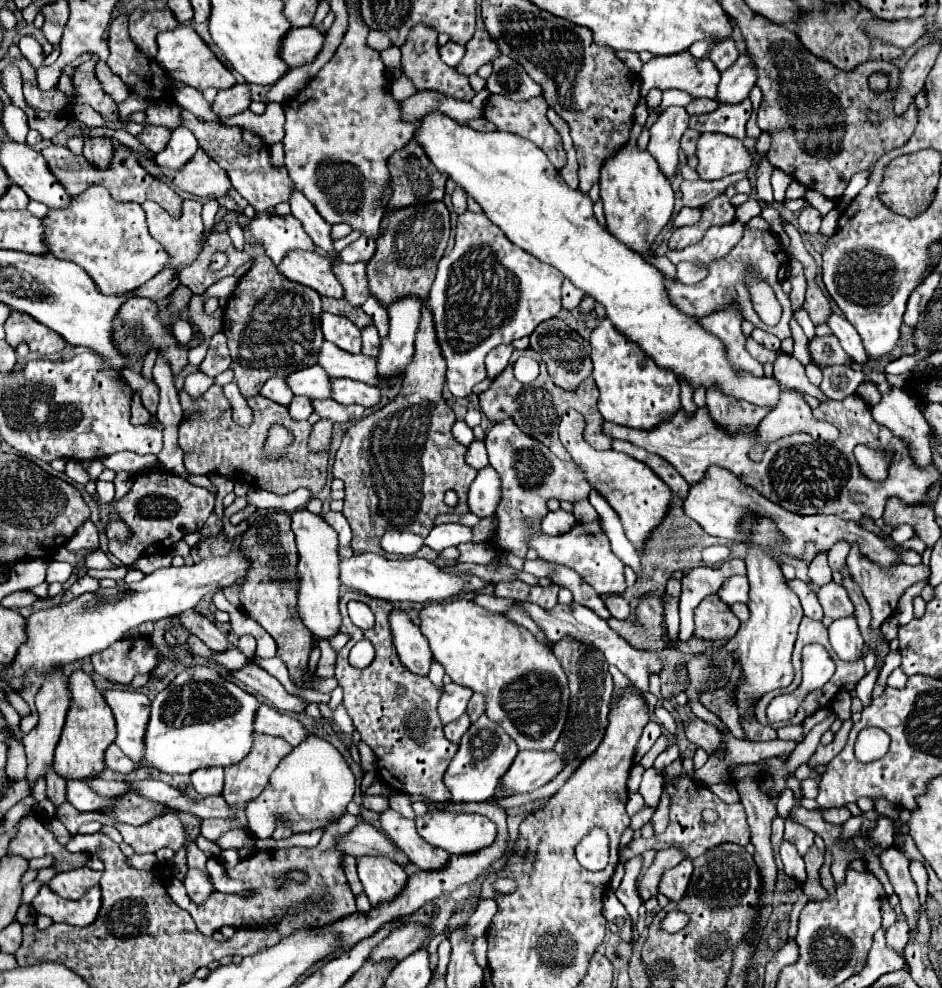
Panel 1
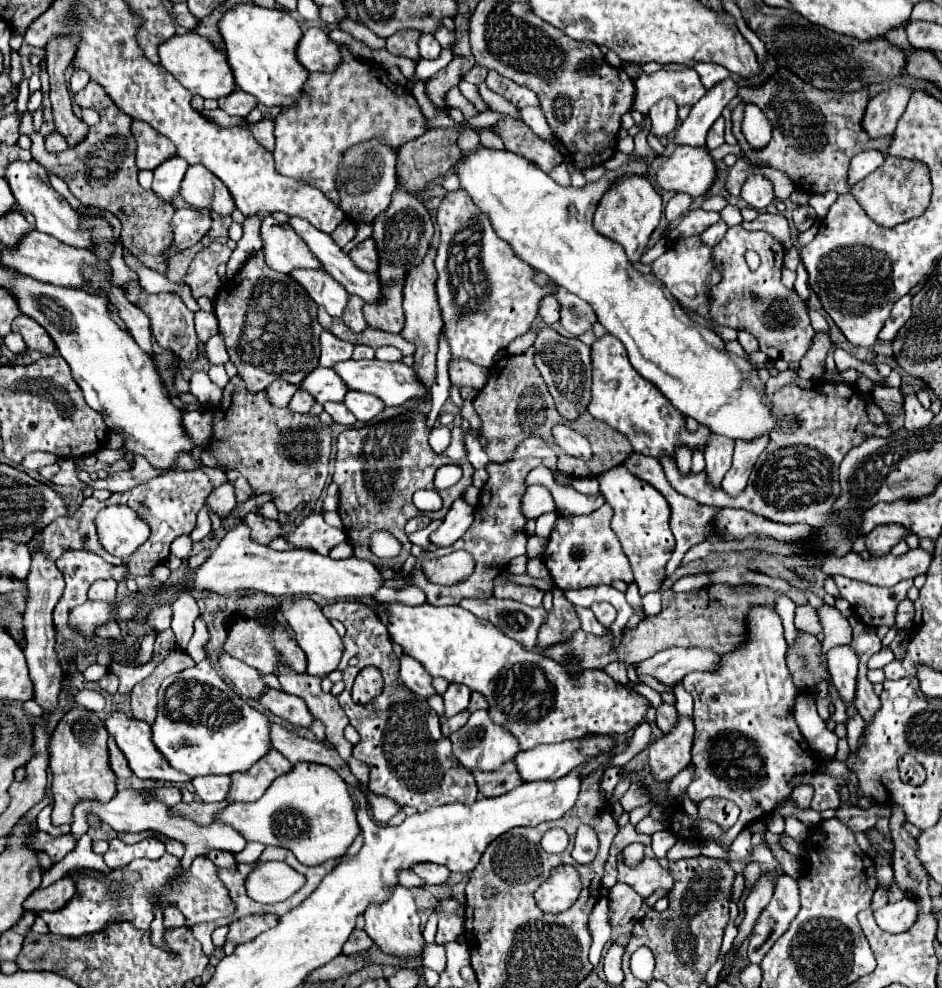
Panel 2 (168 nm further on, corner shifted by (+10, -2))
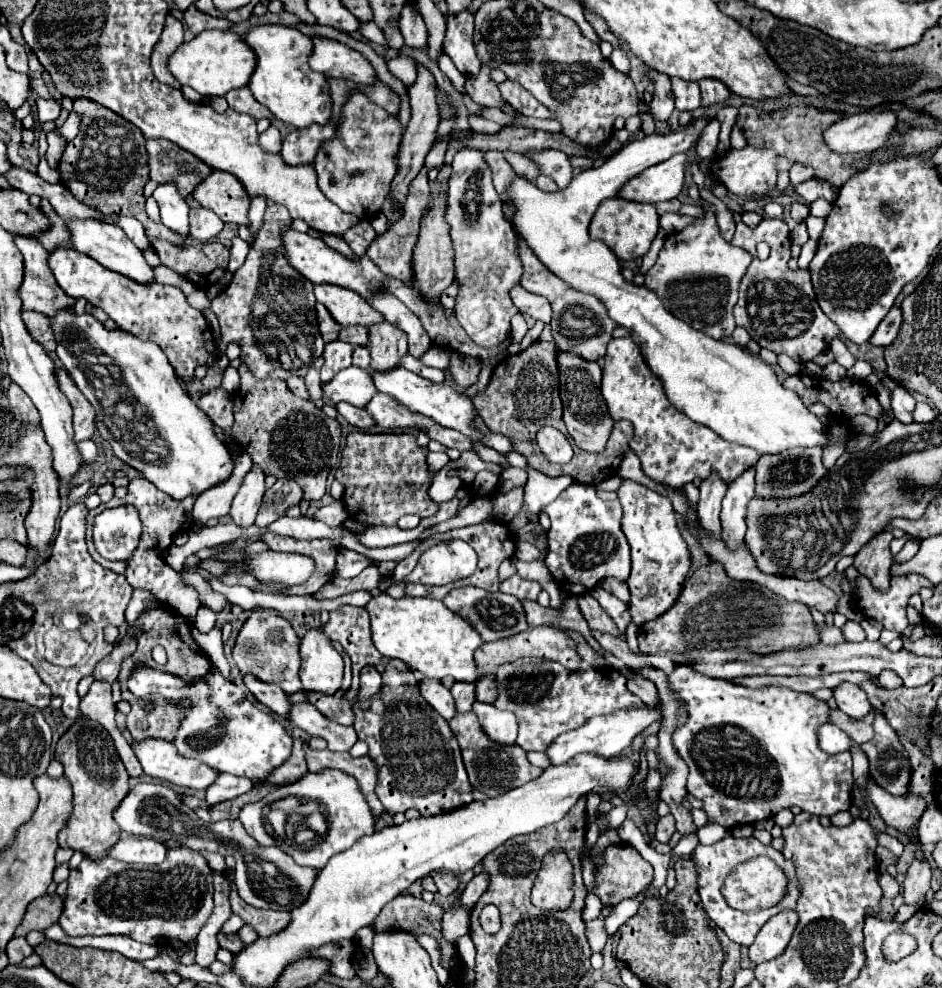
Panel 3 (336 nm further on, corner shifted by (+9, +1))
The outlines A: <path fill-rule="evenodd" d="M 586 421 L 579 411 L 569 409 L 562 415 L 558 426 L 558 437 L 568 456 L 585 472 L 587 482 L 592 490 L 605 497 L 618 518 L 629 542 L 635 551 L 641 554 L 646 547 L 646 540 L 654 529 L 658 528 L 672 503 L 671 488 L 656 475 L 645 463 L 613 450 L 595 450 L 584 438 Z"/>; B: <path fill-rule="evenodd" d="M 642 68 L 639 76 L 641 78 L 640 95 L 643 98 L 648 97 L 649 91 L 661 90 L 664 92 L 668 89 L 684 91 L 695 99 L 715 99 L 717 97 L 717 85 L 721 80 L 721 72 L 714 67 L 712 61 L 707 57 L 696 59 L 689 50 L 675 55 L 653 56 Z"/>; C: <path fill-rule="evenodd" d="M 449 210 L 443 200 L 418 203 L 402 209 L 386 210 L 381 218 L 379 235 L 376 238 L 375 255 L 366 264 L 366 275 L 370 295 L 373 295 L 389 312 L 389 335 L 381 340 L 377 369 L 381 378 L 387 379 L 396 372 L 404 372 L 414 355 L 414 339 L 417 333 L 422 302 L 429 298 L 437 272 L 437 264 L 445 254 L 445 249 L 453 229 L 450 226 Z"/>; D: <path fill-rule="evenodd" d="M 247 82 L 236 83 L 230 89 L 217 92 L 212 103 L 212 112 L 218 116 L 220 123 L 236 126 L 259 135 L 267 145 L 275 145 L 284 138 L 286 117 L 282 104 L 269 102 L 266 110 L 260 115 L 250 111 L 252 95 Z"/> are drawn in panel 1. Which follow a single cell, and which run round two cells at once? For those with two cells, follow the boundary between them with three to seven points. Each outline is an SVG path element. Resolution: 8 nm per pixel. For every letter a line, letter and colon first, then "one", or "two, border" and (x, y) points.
A: one
B: one
C: two, border (422, 301), (416, 296), (409, 295), (395, 300), (388, 307)
D: two, border (248, 109), (228, 117), (218, 116)

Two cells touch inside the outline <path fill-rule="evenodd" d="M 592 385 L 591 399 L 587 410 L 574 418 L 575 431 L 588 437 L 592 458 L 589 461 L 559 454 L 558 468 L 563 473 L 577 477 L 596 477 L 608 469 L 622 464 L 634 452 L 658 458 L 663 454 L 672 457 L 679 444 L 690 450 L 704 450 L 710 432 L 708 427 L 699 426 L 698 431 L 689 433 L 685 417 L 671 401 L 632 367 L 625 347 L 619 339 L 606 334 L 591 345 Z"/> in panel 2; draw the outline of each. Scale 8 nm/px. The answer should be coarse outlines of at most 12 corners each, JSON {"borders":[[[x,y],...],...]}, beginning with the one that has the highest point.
{"borders":[[[619,339],[590,348],[587,410],[634,453],[704,450],[683,414],[637,373]],[[574,418],[588,437],[589,461],[559,454],[558,468],[573,478],[596,477],[633,452],[627,437],[593,418]]]}

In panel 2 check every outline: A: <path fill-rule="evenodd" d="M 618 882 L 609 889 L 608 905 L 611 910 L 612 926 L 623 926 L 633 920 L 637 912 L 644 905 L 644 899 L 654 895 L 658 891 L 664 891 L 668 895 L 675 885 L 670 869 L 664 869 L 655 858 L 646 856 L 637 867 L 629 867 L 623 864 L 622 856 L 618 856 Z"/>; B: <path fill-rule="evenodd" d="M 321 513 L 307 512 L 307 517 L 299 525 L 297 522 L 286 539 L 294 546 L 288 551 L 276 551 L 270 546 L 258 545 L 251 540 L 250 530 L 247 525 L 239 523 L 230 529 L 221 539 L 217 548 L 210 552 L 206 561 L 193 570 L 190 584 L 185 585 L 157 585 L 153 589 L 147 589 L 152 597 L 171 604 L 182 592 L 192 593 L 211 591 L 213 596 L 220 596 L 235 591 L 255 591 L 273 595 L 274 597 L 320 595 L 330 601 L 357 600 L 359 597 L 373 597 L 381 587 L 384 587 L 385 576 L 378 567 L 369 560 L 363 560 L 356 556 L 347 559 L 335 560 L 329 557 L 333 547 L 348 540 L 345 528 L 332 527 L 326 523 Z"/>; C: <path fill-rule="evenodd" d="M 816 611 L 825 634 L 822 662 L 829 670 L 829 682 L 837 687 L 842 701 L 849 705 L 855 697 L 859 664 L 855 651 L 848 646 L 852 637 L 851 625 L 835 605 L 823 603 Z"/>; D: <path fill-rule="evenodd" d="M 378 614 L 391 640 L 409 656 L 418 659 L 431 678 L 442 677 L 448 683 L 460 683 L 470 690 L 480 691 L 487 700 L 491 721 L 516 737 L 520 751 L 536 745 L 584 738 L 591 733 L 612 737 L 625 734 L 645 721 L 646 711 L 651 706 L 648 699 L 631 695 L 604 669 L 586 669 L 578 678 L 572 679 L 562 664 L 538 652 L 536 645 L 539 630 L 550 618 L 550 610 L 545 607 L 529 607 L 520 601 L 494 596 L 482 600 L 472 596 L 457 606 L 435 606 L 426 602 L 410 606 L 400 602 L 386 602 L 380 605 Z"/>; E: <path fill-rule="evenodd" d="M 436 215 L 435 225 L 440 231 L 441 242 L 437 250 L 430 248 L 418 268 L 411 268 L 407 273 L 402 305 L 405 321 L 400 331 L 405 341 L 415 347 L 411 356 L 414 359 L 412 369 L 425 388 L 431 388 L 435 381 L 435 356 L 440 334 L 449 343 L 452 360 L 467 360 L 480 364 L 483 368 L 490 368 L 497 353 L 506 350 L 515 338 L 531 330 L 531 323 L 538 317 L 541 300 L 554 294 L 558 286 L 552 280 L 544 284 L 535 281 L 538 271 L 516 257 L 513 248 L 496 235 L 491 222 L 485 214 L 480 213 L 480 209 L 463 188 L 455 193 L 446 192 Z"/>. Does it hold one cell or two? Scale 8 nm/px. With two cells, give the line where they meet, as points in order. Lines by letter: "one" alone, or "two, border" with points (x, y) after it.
A: two, border (617, 882), (626, 882), (643, 900)
B: two, border (294, 548), (307, 547), (319, 553), (327, 554)
C: two, border (847, 645), (839, 644), (832, 646), (825, 653), (825, 662)
D: two, border (458, 605), (480, 618), (489, 620), (526, 648), (535, 650)
E: two, border (436, 250), (433, 259), (434, 291), (442, 322), (439, 327), (440, 333)

